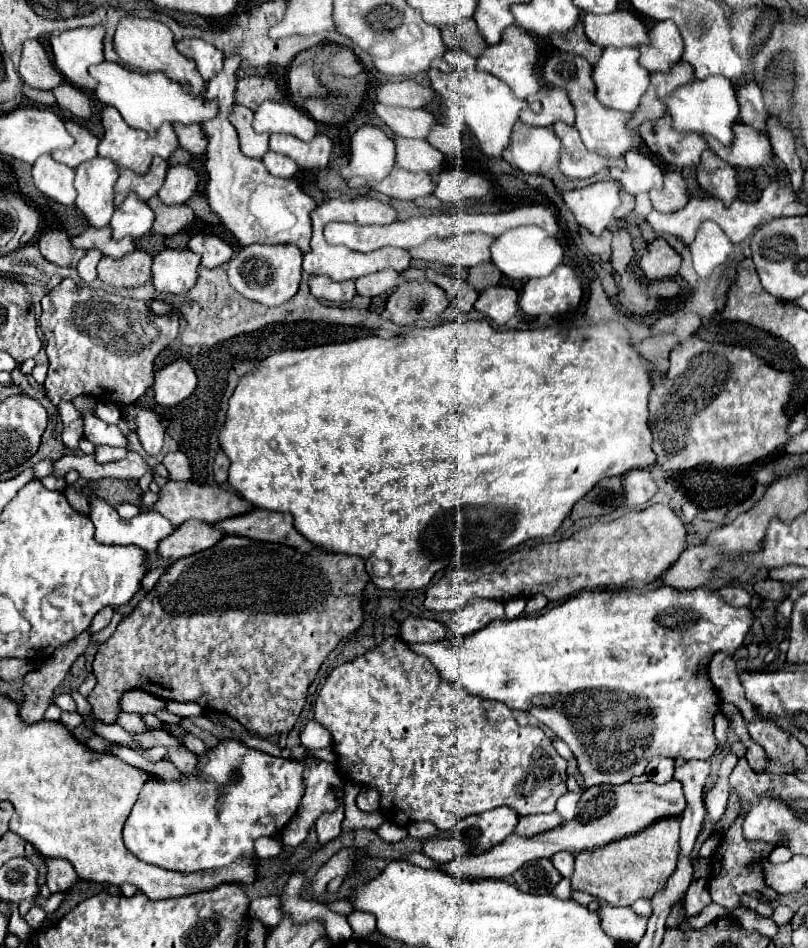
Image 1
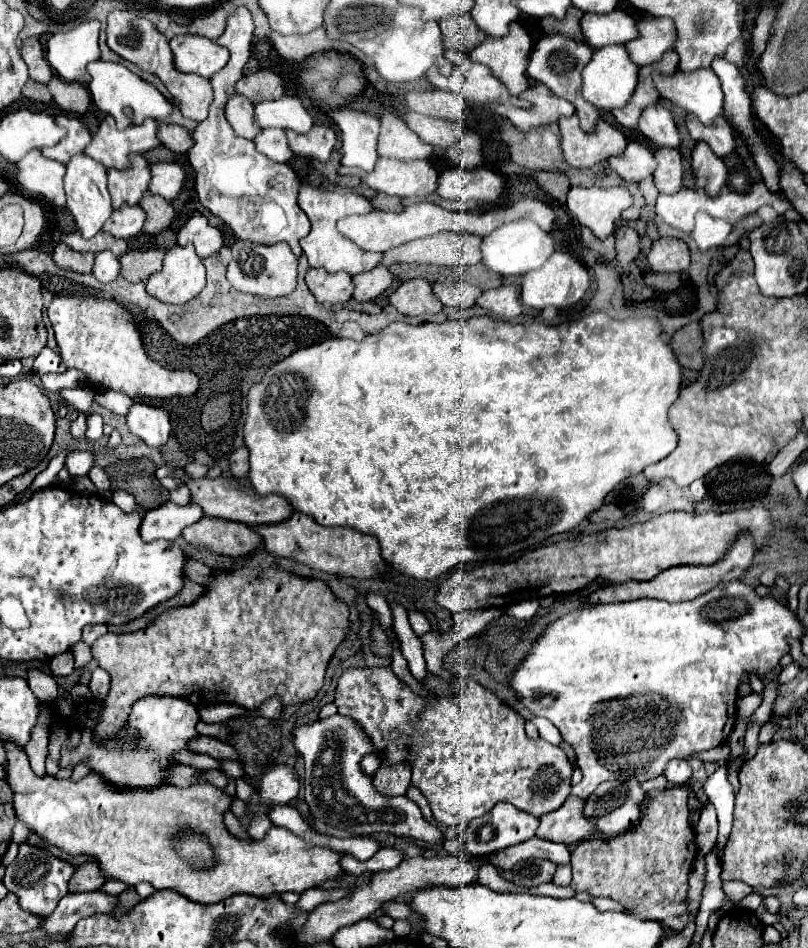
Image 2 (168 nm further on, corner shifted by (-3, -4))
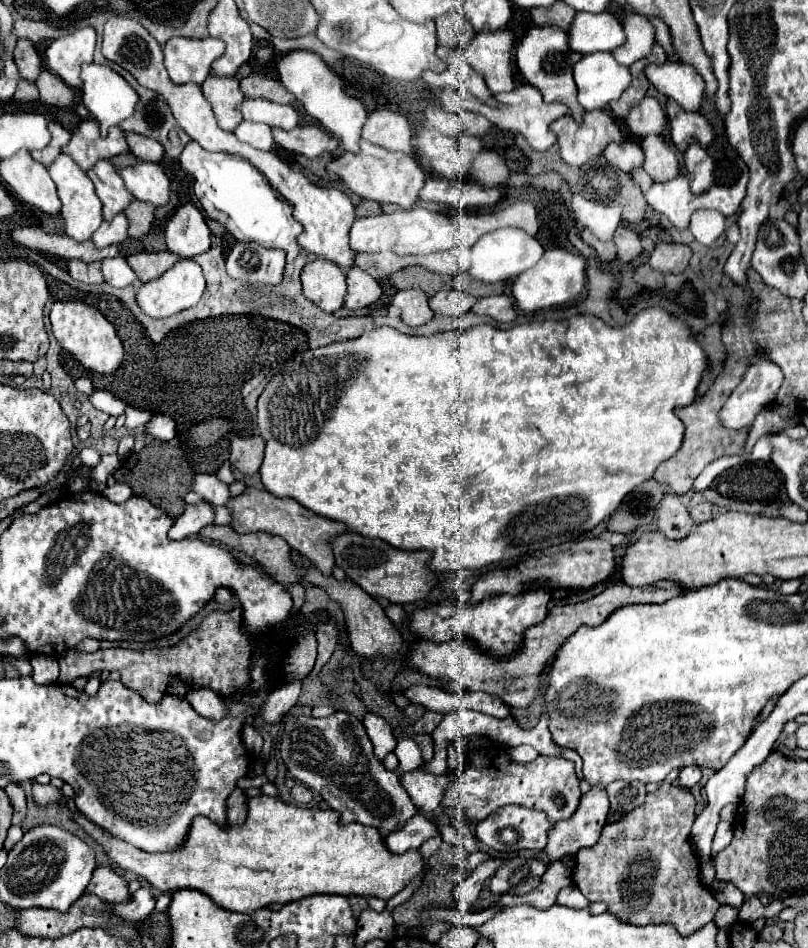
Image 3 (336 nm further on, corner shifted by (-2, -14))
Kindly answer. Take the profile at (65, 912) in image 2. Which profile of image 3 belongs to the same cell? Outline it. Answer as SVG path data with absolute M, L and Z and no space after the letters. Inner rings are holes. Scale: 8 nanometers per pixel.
M139 888L133 898L125 904L109 904L113 908L113 912L121 918L125 918L127 922L135 922L135 920L143 920L147 918L153 908L155 908L155 902L157 902L157 896L151 888Z

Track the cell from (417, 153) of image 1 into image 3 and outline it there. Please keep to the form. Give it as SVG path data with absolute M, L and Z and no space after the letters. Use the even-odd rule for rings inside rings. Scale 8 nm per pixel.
M377 108L367 114L361 136L377 146L385 146L387 150L401 150L405 154L413 154L415 150L407 118L385 108Z

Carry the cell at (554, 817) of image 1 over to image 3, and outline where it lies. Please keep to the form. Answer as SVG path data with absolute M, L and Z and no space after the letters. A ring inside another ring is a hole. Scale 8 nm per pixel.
M591 788L589 792L585 792L581 796L581 802L579 802L579 808L575 810L575 814L569 820L561 820L561 822L557 822L553 826L553 830L549 832L549 842L541 850L539 860L545 862L545 864L551 864L551 862L561 860L563 856L575 854L579 848L593 846L599 840L599 834L601 834L601 830L603 830L603 826L607 822L607 812L609 812L609 800L607 800L607 792L605 790Z

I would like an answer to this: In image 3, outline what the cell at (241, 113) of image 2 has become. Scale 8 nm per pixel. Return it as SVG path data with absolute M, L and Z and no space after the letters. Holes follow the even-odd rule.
M209 72L201 88L213 106L219 126L233 132L237 122L243 120L241 112L237 110L237 104L245 100L243 92L239 90L239 80L235 76L217 76L215 72Z

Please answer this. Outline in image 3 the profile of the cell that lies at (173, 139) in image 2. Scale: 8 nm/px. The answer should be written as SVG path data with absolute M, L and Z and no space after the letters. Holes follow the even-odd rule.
M125 132L125 138L127 138L131 154L135 154L139 160L159 162L165 154L163 146L155 138L147 138L147 136L141 136L135 132Z

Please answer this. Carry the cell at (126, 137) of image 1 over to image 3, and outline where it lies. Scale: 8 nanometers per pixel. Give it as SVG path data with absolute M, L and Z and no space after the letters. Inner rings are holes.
M95 120L81 122L73 132L73 138L69 140L69 144L63 146L63 152L69 154L85 170L91 170L93 164L101 158L111 158L127 150L129 150L127 140L119 126L113 126L109 134L101 138L99 126Z

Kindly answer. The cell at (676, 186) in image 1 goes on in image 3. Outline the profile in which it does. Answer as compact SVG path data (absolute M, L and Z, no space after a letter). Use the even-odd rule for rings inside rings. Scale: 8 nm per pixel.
M657 134L645 136L641 140L641 148L643 148L643 156L645 156L643 168L653 180L665 182L679 174L677 156L663 136L657 136Z

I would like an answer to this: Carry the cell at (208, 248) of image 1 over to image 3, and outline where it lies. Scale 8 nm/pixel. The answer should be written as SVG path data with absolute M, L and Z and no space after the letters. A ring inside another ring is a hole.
M183 204L167 220L165 244L181 258L193 258L211 248L211 230L193 204Z

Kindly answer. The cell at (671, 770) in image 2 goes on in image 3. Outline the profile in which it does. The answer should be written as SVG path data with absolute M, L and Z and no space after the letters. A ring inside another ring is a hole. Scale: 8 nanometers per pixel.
M685 766L679 774L679 784L693 788L701 780L701 768L699 766Z

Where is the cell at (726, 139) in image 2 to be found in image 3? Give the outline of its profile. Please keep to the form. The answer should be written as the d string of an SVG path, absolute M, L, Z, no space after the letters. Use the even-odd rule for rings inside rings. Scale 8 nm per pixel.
M671 98L665 104L667 122L669 122L669 134L671 142L677 150L685 150L689 146L689 140L695 138L703 148L707 148L713 142L713 128L699 112L687 112Z

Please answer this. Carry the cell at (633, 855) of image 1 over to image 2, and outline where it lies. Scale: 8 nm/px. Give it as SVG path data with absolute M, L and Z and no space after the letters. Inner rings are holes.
M684 786L650 792L638 828L630 828L630 832L614 840L586 840L572 850L570 886L576 892L612 898L638 918L660 920L672 930L682 930L688 922L688 874L696 856L694 832L688 816L688 790Z

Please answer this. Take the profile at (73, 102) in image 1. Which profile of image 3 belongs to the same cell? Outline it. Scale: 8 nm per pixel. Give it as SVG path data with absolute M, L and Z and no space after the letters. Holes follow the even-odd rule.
M41 70L41 74L37 76L35 80L35 86L39 90L39 98L45 102L45 104L51 104L51 106L69 106L73 102L73 92L71 88L53 72L49 70Z

